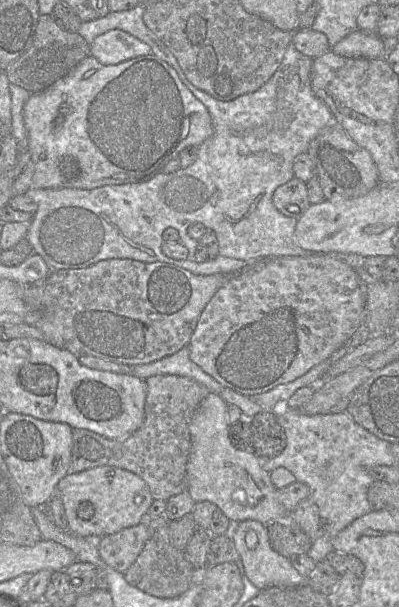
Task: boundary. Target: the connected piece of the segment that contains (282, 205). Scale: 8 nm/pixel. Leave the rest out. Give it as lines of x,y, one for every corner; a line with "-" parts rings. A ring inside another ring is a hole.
292,178
274,191
272,201
280,213
298,220
310,206
306,183

